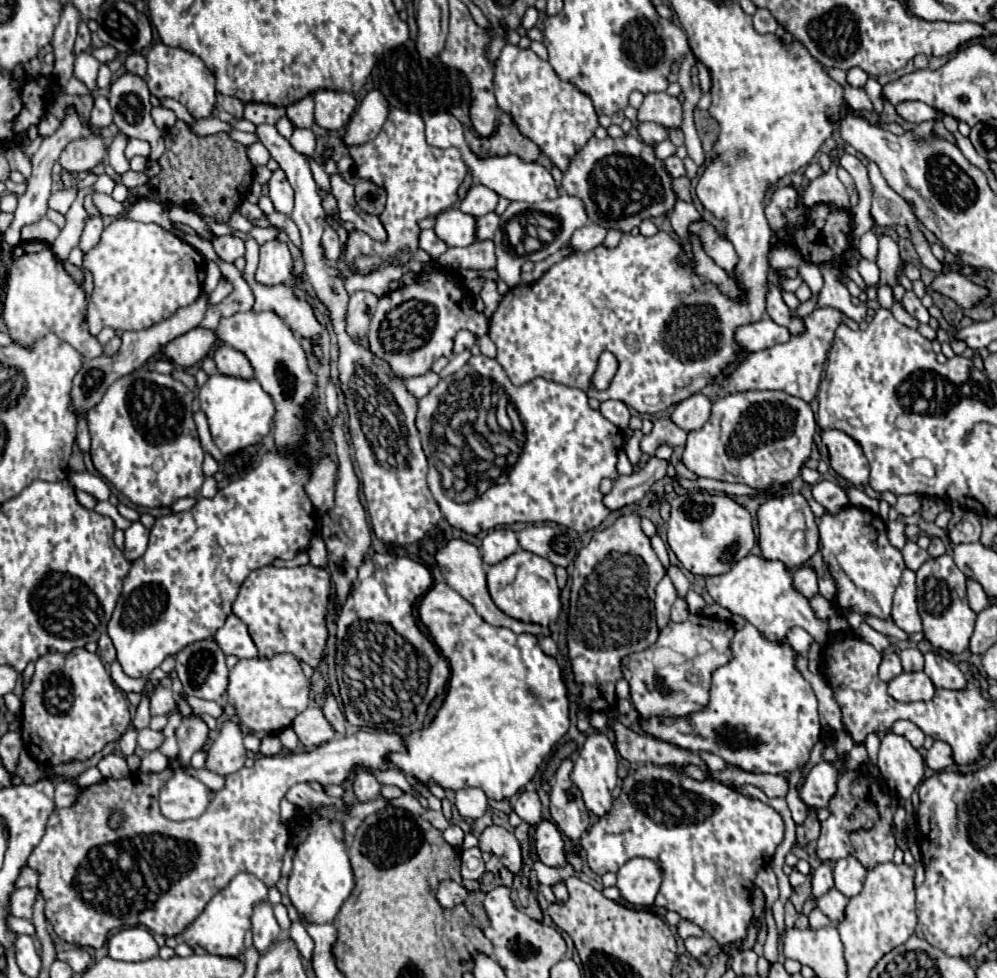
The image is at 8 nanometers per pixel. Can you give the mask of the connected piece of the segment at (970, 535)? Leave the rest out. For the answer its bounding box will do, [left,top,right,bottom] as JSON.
[947,511,981,545]

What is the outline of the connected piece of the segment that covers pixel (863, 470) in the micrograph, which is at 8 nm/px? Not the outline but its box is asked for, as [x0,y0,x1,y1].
[823,431,869,487]

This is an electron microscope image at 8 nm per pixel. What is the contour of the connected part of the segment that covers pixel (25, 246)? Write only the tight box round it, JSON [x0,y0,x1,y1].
[3,241,103,359]

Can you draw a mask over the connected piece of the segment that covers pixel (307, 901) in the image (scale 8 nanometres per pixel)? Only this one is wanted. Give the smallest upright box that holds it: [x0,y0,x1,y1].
[289,817,353,923]

